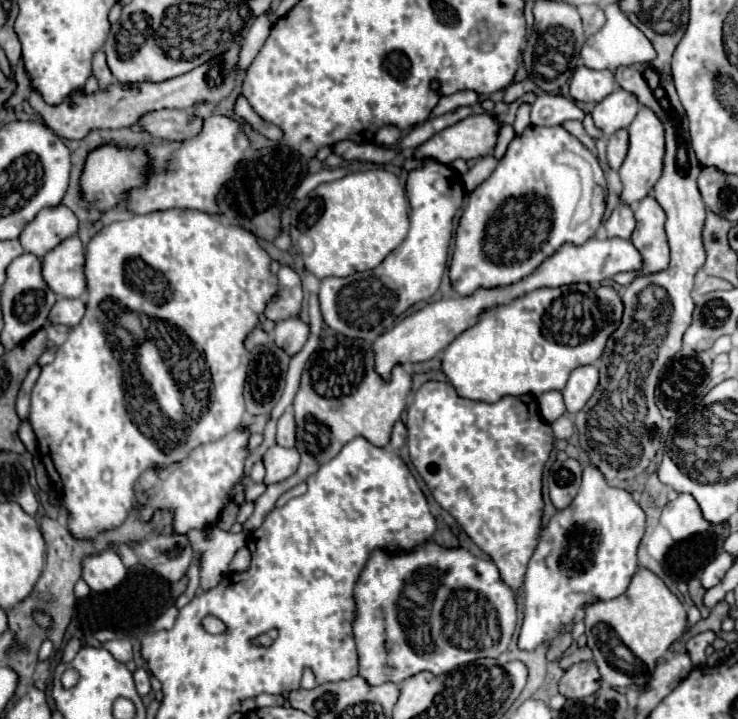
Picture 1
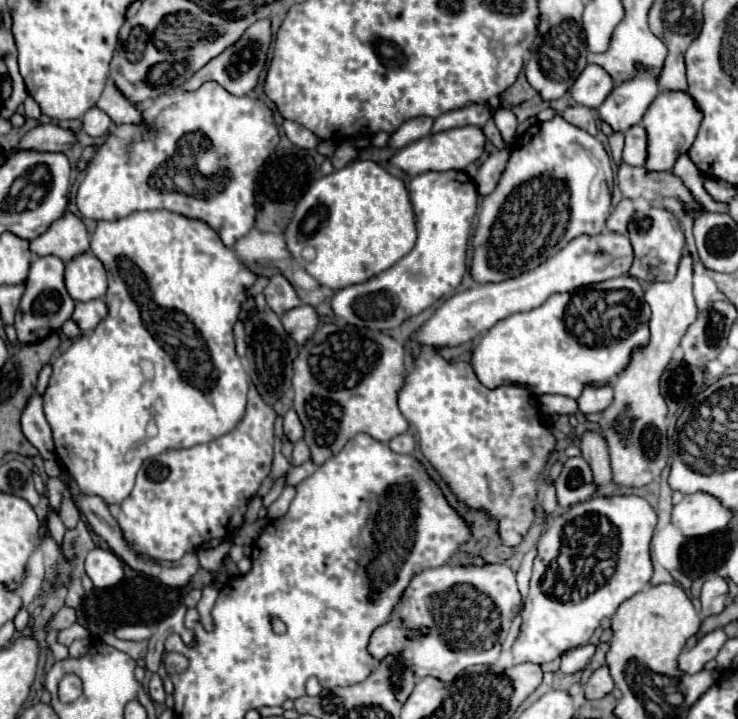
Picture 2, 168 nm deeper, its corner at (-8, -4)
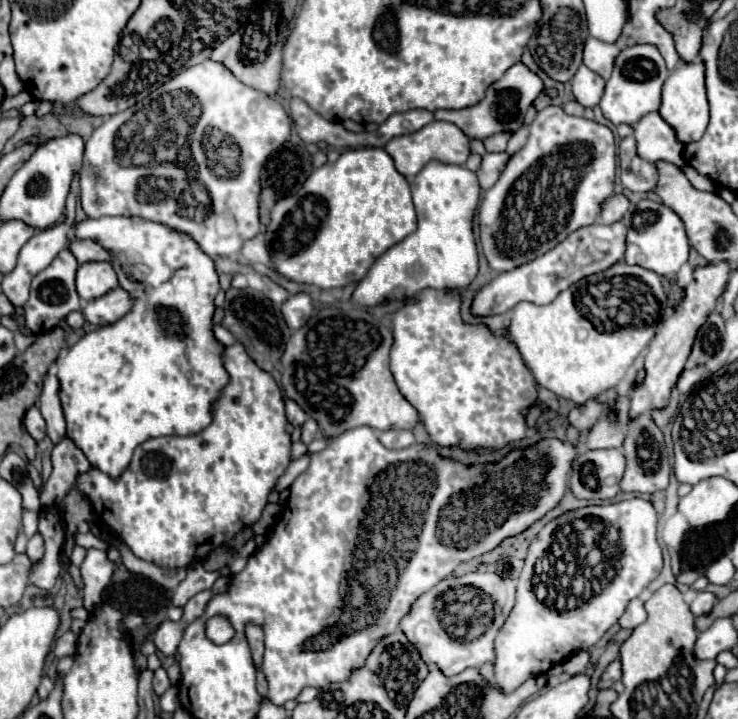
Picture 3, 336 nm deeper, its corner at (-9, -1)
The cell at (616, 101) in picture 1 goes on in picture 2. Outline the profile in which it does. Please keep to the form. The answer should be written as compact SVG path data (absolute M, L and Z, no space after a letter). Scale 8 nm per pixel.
M638 63L634 77L616 85L606 97L606 101L600 105L598 111L602 121L620 133L640 123L646 109L660 93L658 75L658 69Z

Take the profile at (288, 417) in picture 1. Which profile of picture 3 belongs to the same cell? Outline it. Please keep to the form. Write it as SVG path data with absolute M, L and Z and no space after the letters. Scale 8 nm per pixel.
M287 400L287 402L285 402L285 412L287 412L287 420L289 420L293 426L301 426L301 424L307 420L305 412L301 412L301 408L299 408L293 400Z

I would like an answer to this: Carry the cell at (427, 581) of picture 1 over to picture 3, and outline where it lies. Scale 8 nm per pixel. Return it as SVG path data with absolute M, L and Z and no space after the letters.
M469 572L465 576L449 576L421 594L411 612L399 622L401 632L415 646L427 666L437 666L445 676L455 676L465 668L479 668L495 658L495 638L515 606L515 582L495 572Z

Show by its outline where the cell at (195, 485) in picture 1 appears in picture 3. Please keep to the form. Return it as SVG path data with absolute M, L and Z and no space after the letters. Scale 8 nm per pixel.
M239 342L225 348L223 364L231 382L213 406L211 426L193 436L163 436L147 440L135 450L129 470L125 470L117 482L97 468L91 468L79 478L77 488L91 500L97 518L101 518L111 534L121 538L141 560L167 568L205 560L211 550L229 542L237 532L259 520L273 484L291 464L291 436L285 430L287 418L283 396L275 380L253 364Z

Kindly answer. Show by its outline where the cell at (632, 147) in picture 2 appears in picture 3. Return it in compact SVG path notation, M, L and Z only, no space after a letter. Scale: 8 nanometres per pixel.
M657 112L645 114L633 126L633 134L637 140L637 154L643 160L647 162L667 160L679 168L685 164L685 160L681 160L683 146L677 144L673 128L669 128L669 124L665 124L665 120L661 120Z

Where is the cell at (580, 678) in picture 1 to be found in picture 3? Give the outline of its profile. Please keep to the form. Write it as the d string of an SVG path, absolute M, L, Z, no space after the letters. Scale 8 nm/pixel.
M615 660L615 662L611 662L611 664L605 668L605 672L603 672L603 676L601 676L597 688L599 688L599 690L611 688L619 678L621 678L621 662Z

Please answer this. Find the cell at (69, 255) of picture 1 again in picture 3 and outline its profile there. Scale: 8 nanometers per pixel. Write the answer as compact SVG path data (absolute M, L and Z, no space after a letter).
M85 262L77 270L77 292L89 302L117 288L117 276L109 262Z

